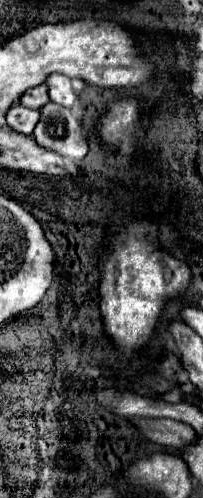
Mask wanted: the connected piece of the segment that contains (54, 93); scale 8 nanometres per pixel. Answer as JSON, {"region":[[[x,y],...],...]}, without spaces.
{"region":[[[55,74],[55,76],[47,76],[45,80],[47,88],[49,88],[49,98],[55,104],[61,104],[65,108],[71,108],[75,102],[75,94],[71,88],[71,78],[63,76],[63,74]]]}

